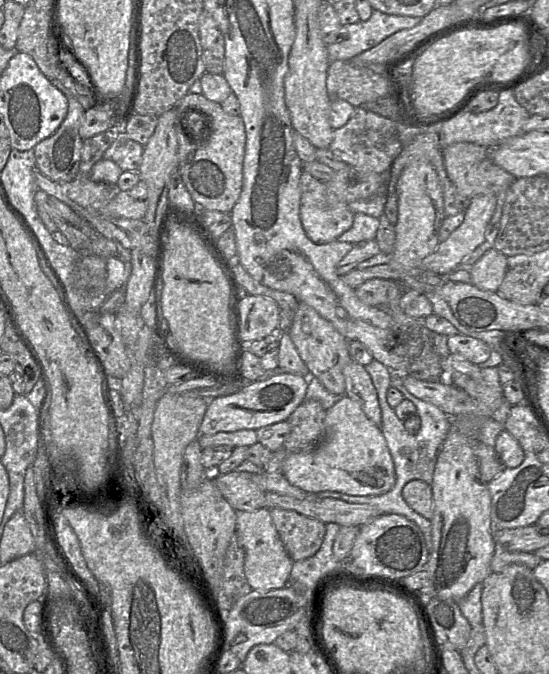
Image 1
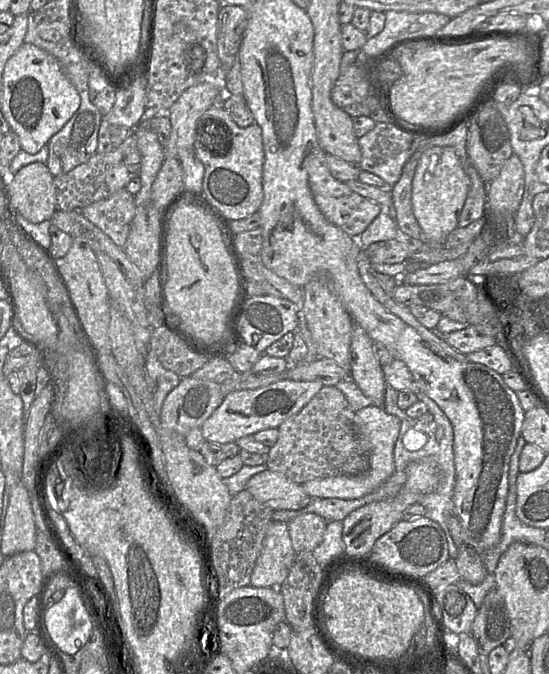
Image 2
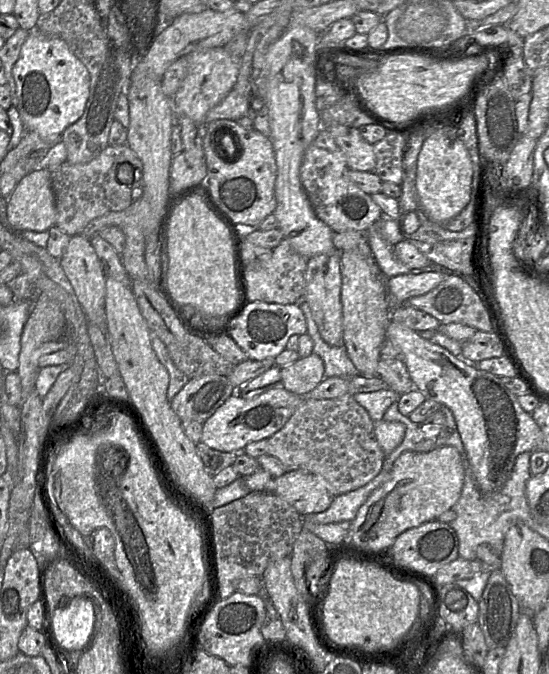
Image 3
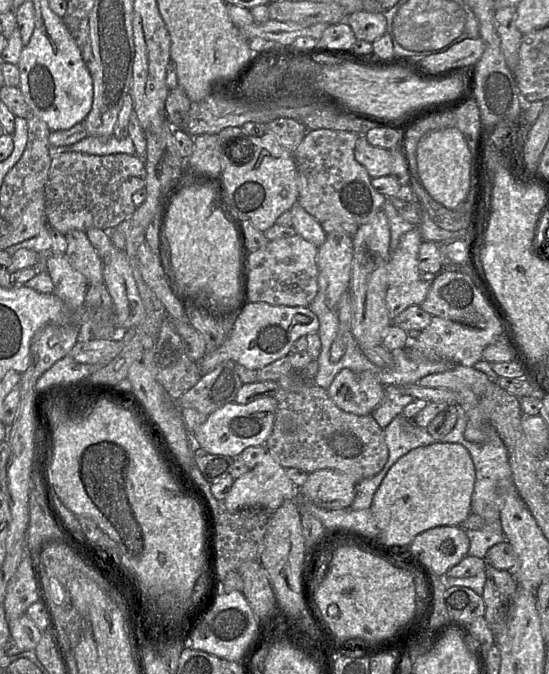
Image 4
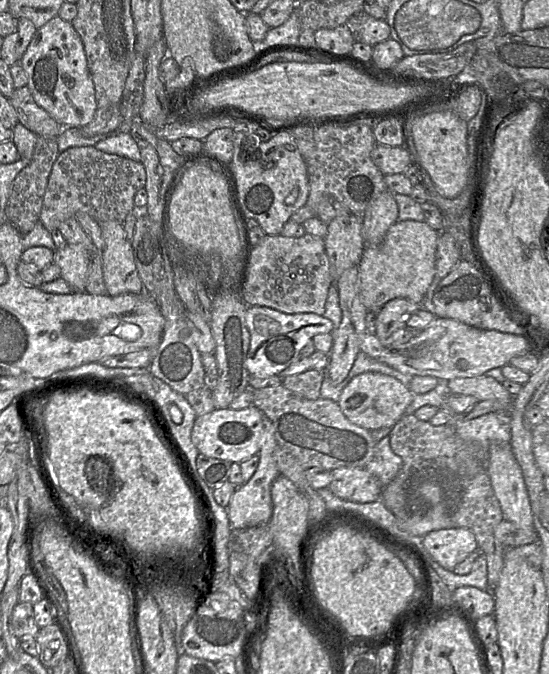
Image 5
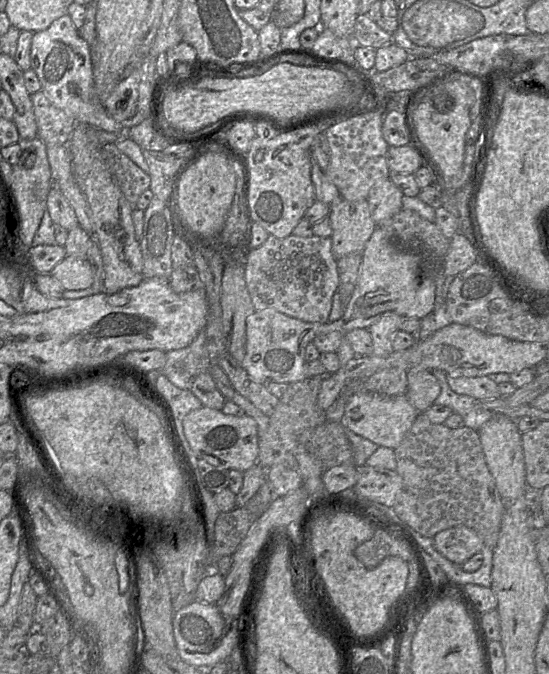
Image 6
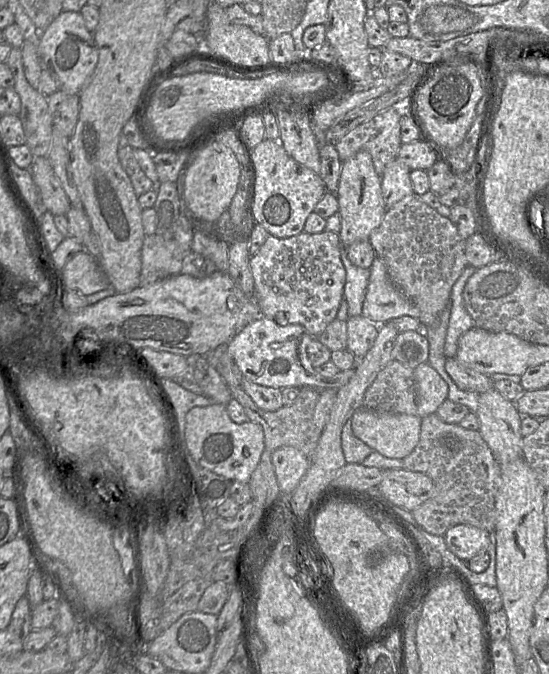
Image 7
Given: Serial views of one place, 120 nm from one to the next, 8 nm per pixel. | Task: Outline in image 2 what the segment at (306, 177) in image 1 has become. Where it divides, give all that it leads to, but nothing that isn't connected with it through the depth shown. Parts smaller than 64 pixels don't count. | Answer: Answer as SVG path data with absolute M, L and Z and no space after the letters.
M317 146L308 159L309 187L325 218L353 238L358 238L381 212L382 206L351 190L345 183L334 178L326 164L326 152Z

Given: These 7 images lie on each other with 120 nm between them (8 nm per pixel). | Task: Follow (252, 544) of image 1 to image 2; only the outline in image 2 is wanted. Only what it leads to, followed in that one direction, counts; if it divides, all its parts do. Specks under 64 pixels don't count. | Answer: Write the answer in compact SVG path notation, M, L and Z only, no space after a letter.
M272 521L251 574L250 586L280 591L281 584L290 572L295 554L288 532L288 524Z

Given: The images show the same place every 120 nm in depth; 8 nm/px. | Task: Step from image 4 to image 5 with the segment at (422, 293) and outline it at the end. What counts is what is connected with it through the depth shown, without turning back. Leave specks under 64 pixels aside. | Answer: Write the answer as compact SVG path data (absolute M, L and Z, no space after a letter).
M405 298L388 301L376 314L374 333L382 344L399 328L405 328L406 320L417 310L424 309L422 304L414 303Z

